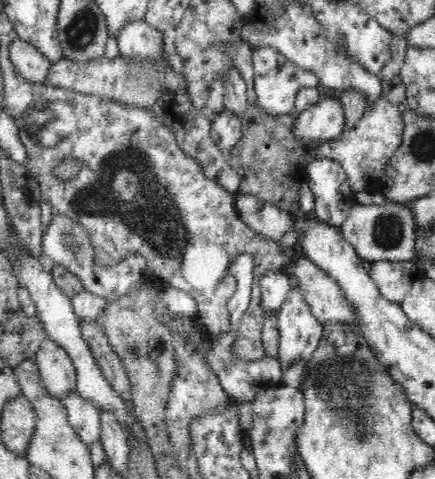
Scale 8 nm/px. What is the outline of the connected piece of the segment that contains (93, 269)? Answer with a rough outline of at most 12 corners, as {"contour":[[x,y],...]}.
{"contour":[[53,213],[44,254],[114,303],[148,272],[139,253],[95,262],[87,231]]}

